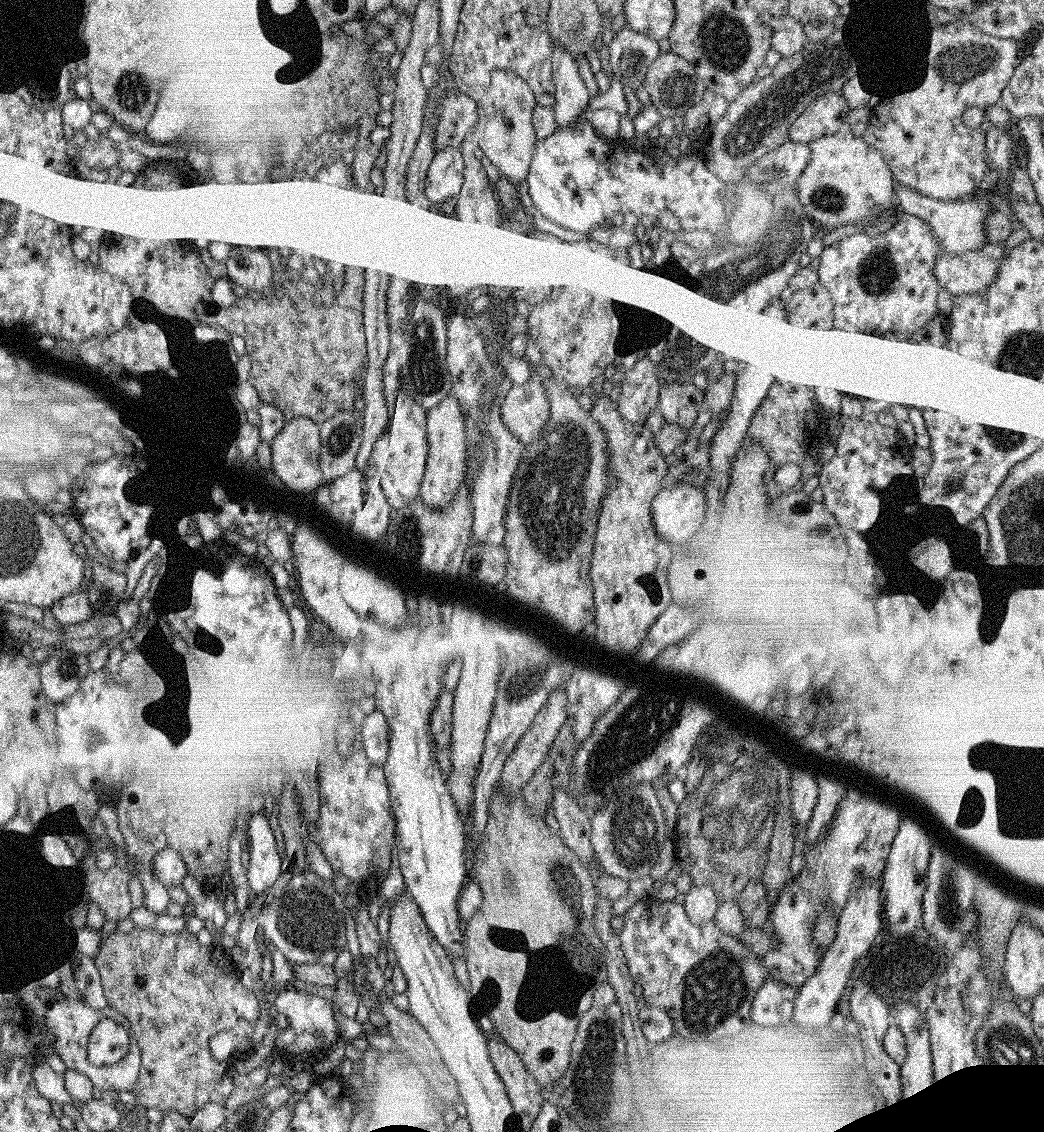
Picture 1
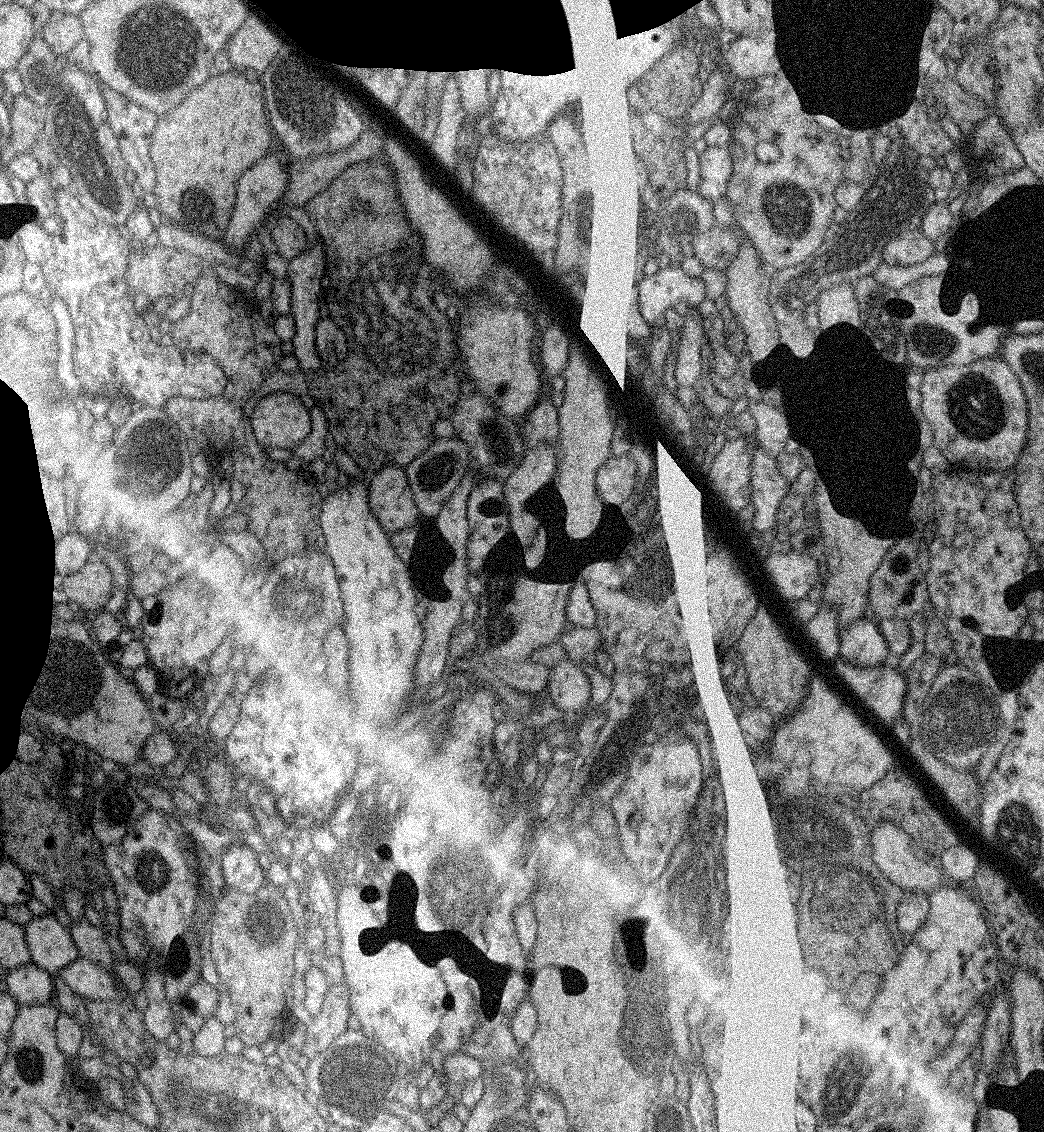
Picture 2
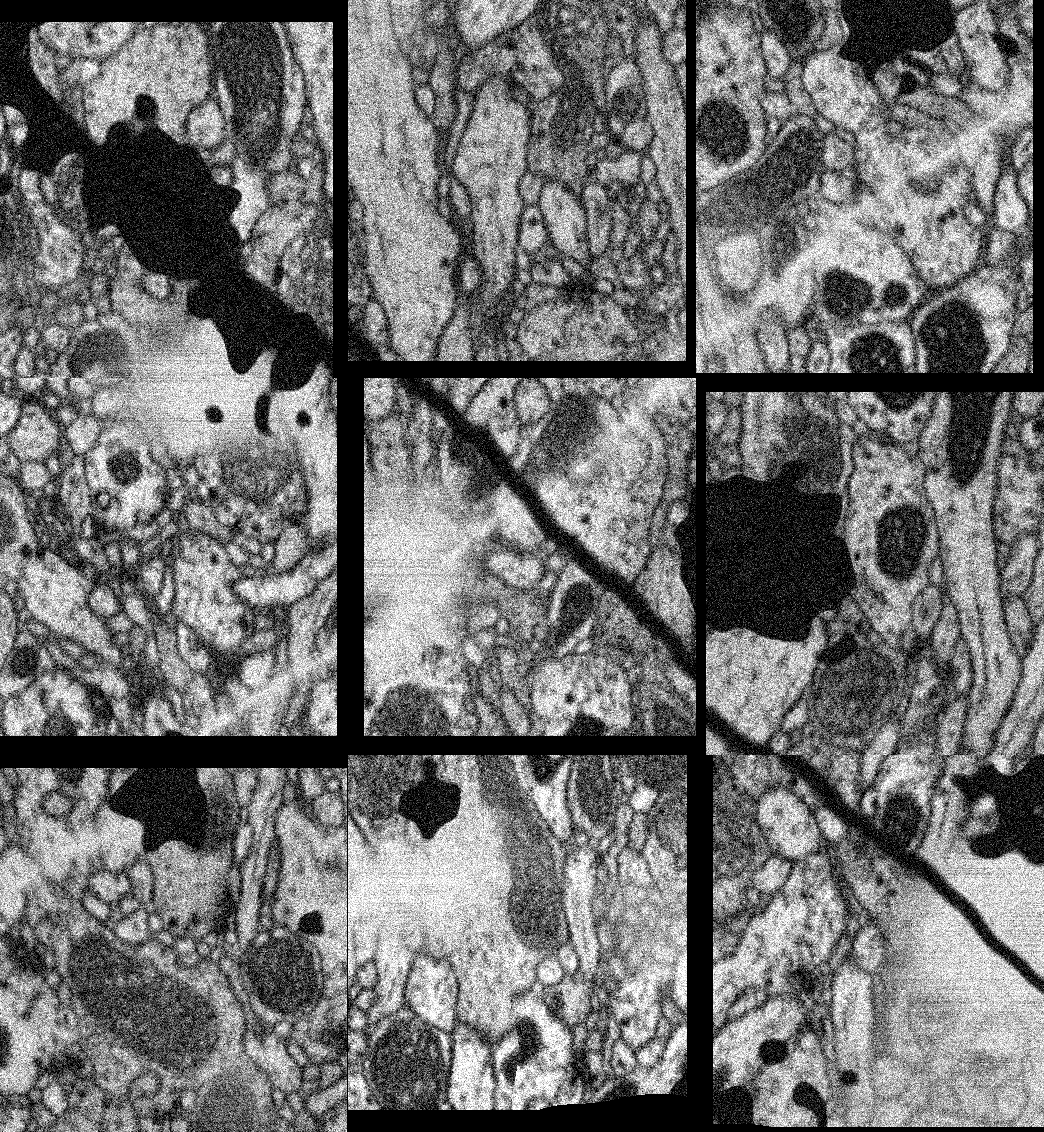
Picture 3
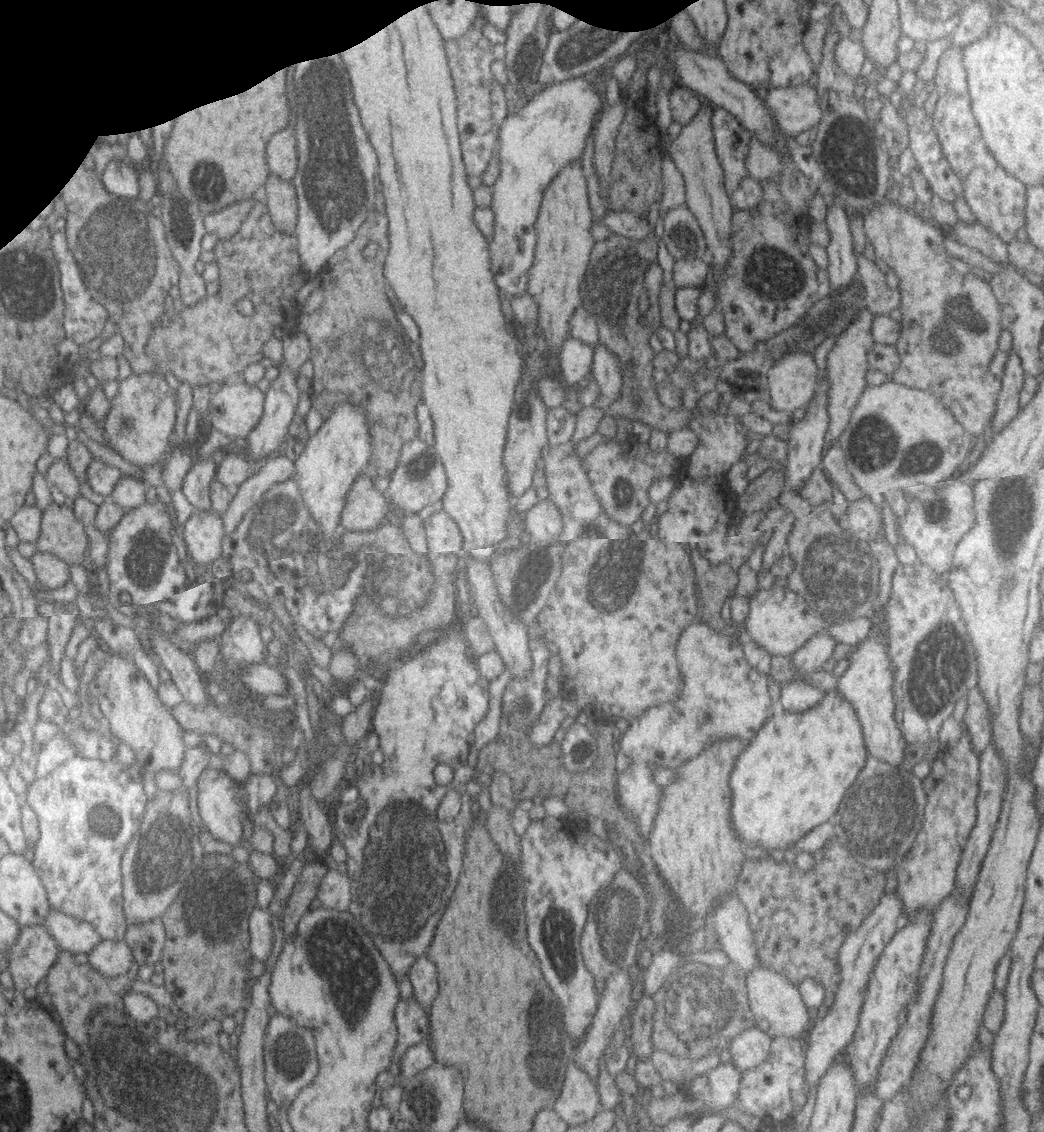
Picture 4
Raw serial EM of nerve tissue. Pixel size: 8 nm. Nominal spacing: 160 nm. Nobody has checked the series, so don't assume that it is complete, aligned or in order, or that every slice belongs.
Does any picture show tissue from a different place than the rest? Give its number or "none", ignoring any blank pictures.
none

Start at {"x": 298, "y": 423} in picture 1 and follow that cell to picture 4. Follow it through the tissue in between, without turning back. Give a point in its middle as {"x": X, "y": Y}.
{"x": 365, "y": 507}

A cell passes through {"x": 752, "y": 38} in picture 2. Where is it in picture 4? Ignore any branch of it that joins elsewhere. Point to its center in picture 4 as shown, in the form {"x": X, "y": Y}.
{"x": 795, "y": 110}

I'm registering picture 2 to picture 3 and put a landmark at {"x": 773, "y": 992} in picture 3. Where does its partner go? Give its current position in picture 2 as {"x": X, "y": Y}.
{"x": 917, "y": 1046}

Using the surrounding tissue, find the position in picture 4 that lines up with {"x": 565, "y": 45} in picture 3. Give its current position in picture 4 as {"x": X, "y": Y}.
{"x": 626, "y": 179}

